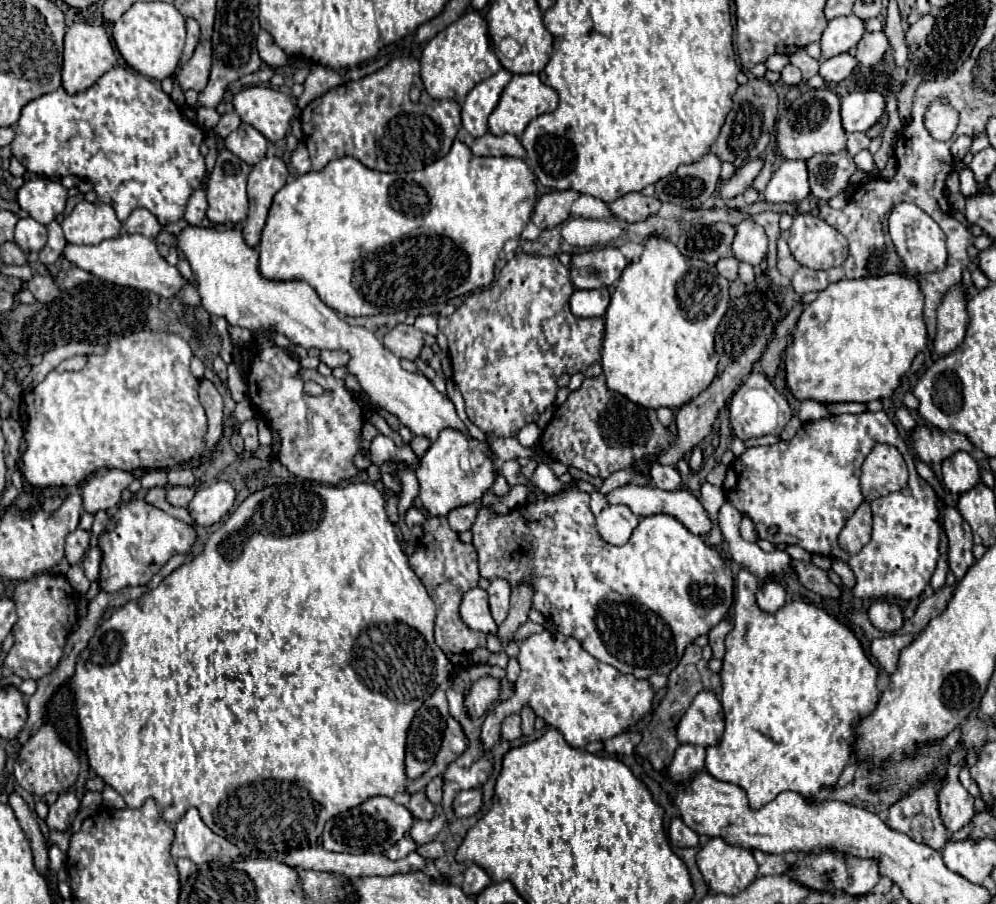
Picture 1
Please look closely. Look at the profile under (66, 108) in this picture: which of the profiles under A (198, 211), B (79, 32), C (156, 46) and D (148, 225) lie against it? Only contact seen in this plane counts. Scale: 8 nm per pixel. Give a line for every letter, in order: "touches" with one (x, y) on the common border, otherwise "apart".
A: touches (188, 199)
B: touches (91, 85)
C: touches (140, 72)
D: touches (146, 209)

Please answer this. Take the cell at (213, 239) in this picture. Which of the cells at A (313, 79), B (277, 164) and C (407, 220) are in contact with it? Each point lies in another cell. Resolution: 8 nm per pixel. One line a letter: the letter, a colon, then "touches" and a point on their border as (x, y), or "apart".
A: apart
B: touches (246, 242)
C: touches (297, 279)

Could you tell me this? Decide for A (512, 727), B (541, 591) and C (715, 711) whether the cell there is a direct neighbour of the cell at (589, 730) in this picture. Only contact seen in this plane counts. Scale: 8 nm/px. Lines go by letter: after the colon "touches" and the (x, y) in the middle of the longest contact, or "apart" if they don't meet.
A: touches (502, 722)
B: touches (596, 657)
C: apart

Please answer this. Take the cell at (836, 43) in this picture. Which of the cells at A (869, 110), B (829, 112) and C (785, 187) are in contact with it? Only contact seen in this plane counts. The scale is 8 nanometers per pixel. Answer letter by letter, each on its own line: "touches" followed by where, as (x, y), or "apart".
A: apart
B: apart
C: apart

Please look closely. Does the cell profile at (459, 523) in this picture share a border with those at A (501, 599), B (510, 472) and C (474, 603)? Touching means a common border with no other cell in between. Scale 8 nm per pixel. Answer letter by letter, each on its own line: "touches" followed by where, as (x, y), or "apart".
A: apart
B: apart
C: apart

